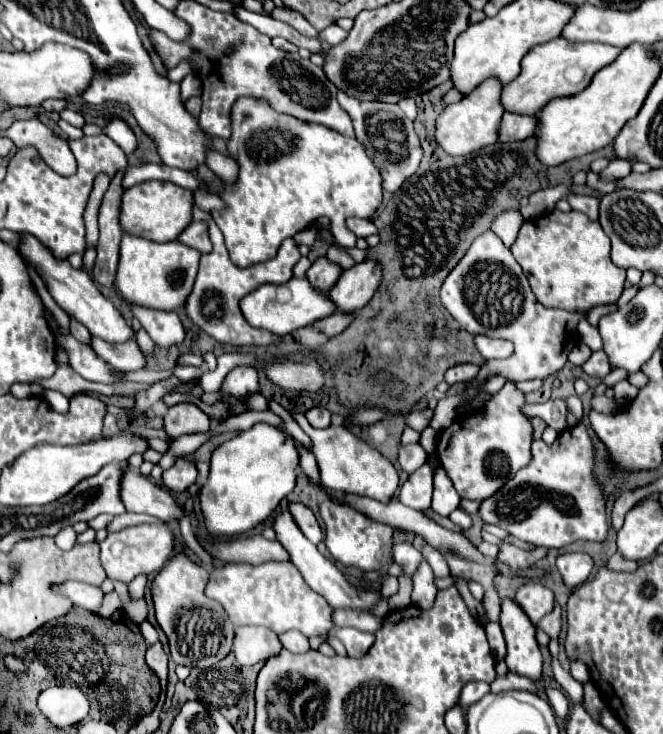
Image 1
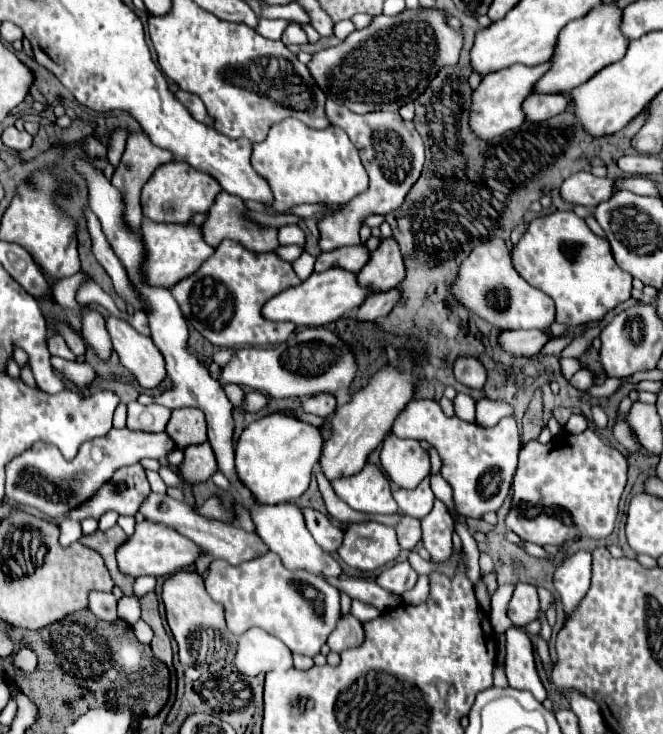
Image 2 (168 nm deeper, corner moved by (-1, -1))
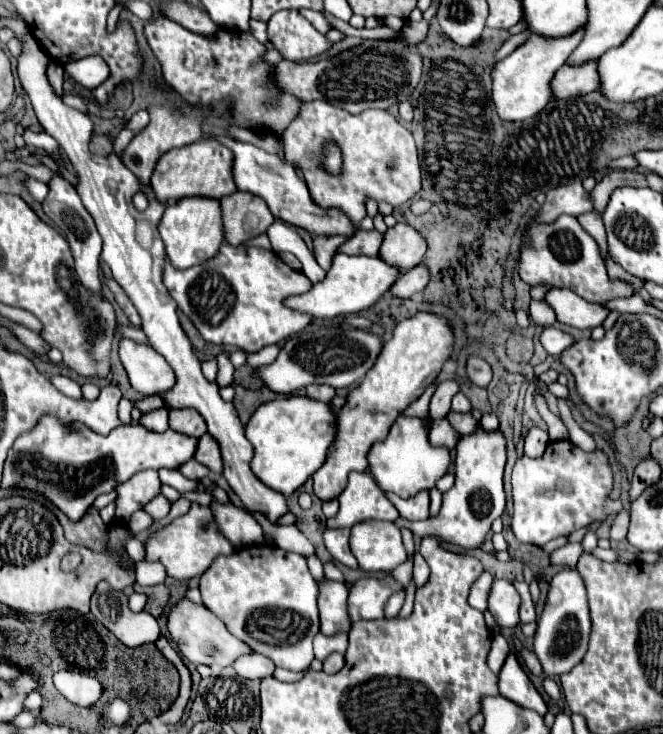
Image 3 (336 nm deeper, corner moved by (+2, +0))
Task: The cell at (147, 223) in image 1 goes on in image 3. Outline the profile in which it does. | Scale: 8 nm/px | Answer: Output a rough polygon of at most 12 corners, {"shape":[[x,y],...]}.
{"shape":[[199,140],[161,156],[151,190],[167,200],[235,192],[231,152]]}

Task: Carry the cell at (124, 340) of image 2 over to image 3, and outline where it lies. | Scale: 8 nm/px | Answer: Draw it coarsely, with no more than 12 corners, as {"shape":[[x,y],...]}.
{"shape":[[129,338],[119,358],[143,396],[175,384],[165,358]]}

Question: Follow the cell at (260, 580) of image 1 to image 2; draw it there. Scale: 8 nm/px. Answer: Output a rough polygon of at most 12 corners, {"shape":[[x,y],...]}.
{"shape":[[272,551],[212,561],[204,587],[234,635],[314,657],[340,591]]}

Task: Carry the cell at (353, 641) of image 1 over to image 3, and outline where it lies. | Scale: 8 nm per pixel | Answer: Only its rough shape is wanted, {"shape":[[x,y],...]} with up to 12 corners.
{"shape":[[319,584],[321,632],[349,632],[347,586]]}

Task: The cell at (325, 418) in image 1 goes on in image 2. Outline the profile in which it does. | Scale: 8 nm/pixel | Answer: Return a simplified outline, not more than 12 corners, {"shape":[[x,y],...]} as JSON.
{"shape":[[318,393],[304,401],[304,411],[330,417],[336,409],[332,393]]}

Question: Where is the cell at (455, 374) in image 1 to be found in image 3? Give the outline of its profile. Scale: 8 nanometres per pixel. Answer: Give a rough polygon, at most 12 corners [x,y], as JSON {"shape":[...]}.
{"shape":[[481,356],[467,358],[467,376],[487,388],[491,366]]}

